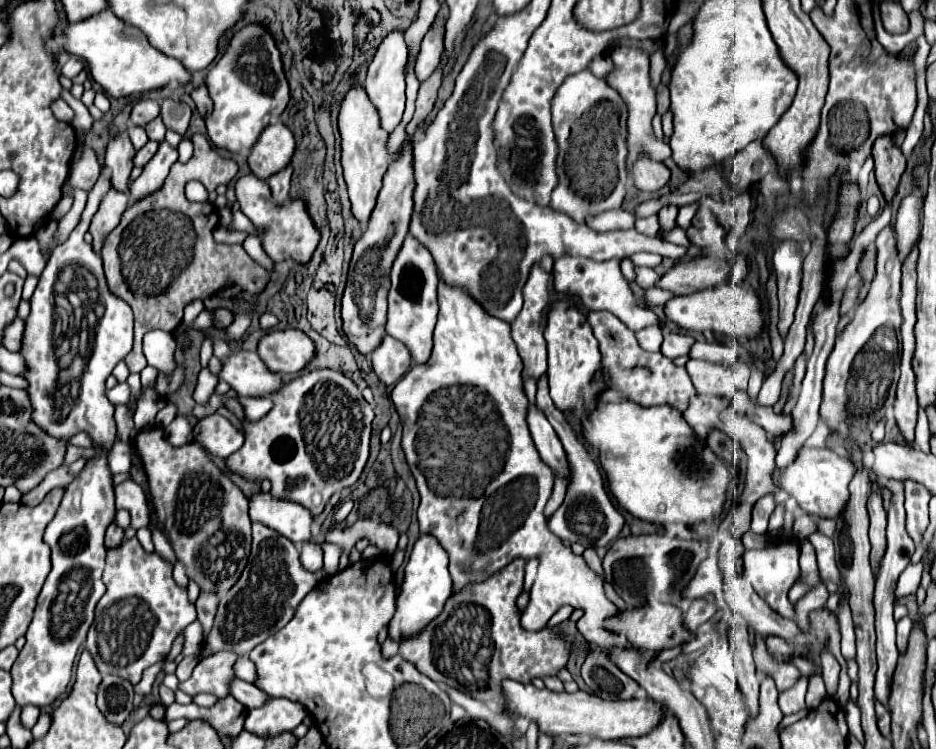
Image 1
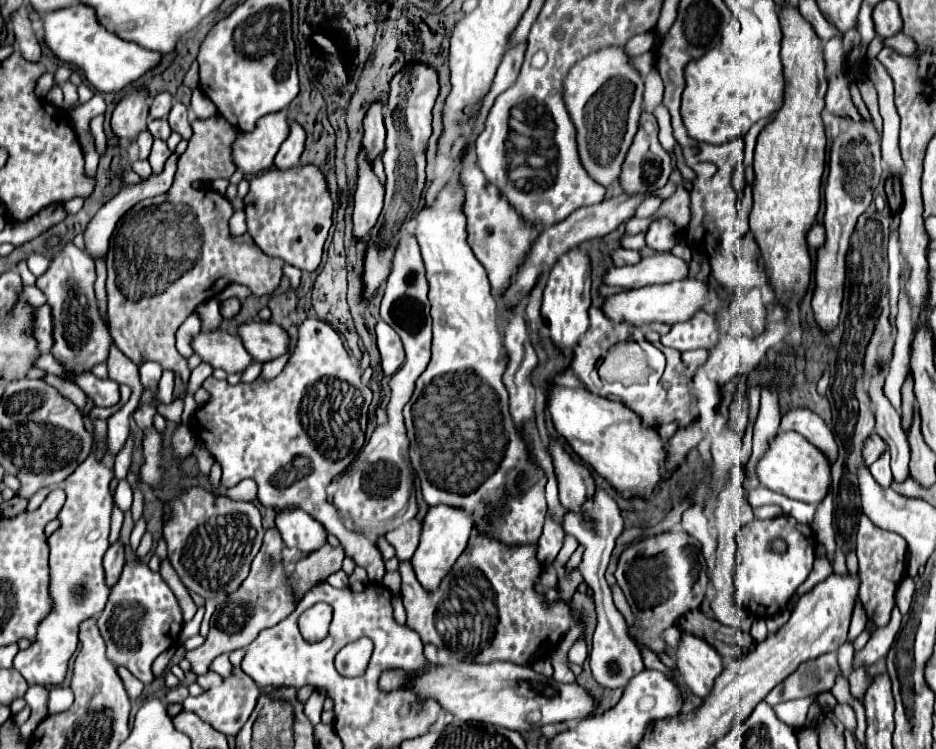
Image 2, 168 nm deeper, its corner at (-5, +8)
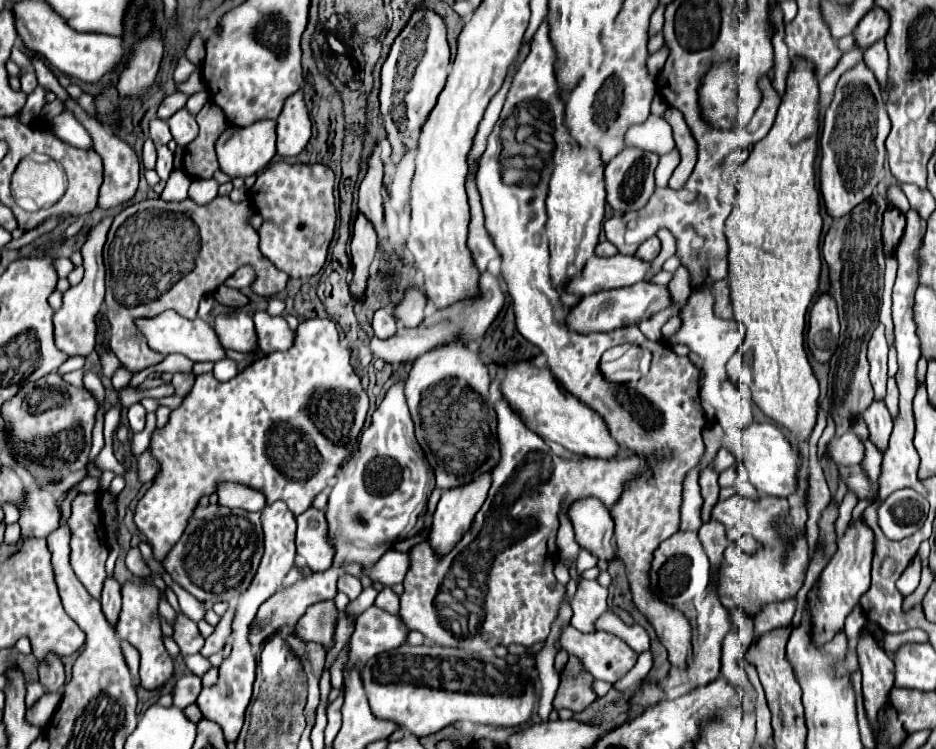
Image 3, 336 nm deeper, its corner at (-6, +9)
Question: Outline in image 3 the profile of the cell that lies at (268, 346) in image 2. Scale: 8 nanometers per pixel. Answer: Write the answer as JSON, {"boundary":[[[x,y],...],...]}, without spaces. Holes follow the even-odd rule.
{"boundary":[[[246,313],[218,315],[214,319],[214,331],[226,349],[234,351],[254,351],[256,349],[256,331],[254,323]]]}

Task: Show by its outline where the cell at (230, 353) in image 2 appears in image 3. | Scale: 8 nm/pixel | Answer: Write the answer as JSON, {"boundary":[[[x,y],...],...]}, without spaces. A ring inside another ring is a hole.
{"boundary":[[[162,311],[154,317],[140,317],[134,319],[138,331],[146,337],[148,347],[152,347],[152,351],[158,351],[162,355],[172,355],[172,353],[180,353],[184,357],[188,357],[190,361],[218,361],[224,359],[224,349],[220,345],[220,341],[216,339],[216,333],[212,331],[212,327],[202,321],[202,319],[186,319],[182,315],[178,315],[176,311]]]}

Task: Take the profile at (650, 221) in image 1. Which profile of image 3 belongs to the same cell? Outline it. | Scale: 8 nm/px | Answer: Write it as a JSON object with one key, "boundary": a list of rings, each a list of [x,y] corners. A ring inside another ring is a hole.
{"boundary":[[[676,148],[670,153],[660,156],[659,164],[655,170],[655,181],[658,186],[667,186],[668,181],[680,162],[680,155]]]}

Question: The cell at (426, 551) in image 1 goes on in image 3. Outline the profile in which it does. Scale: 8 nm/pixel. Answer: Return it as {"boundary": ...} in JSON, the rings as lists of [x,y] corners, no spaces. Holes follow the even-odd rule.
{"boundary":[[[478,475],[472,483],[466,483],[464,487],[454,487],[452,491],[444,491],[438,507],[434,511],[434,521],[432,521],[432,531],[430,531],[430,545],[436,549],[436,553],[444,555],[448,553],[460,539],[462,535],[470,529],[474,515],[480,511],[486,495],[490,489],[490,475]]]}

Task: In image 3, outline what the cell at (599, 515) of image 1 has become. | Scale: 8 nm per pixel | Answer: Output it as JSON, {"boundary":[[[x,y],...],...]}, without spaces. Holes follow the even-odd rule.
{"boundary":[[[568,625],[568,627],[562,631],[558,645],[560,645],[560,649],[566,651],[568,655],[576,655],[576,657],[584,663],[584,667],[586,667],[596,679],[604,679],[604,681],[610,681],[610,683],[616,683],[618,679],[622,679],[622,677],[636,665],[636,659],[638,659],[638,655],[636,655],[622,639],[618,639],[616,635],[604,633],[604,631],[580,633],[580,631],[574,629],[572,625]]]}

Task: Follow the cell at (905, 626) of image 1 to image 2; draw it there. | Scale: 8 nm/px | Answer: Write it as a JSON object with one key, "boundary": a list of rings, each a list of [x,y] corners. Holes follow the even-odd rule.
{"boundary":[[[905,578],[905,580],[903,580],[903,584],[899,586],[899,592],[897,592],[897,602],[899,602],[899,610],[901,610],[901,614],[903,614],[903,616],[909,612],[909,604],[911,604],[913,588],[915,588],[915,584],[913,584],[913,580],[911,580],[911,578],[909,578],[909,580]]]}

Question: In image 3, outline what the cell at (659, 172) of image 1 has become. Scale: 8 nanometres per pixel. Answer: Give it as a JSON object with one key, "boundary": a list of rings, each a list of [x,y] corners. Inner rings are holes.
{"boundary":[[[624,149],[606,165],[606,203],[614,211],[638,211],[642,209],[650,195],[654,193],[654,169],[658,165],[658,157],[640,149]]]}

